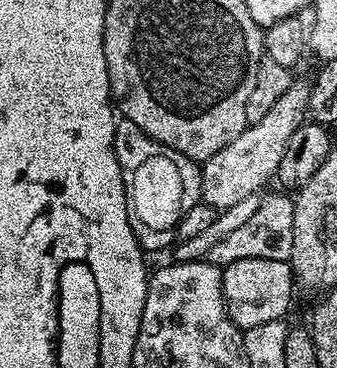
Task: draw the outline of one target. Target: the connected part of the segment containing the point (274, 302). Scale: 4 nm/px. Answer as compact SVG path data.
M235 260L221 272L225 304L229 307L229 318L242 331L255 328L259 324L282 321L293 302L295 279L293 267L283 260Z

